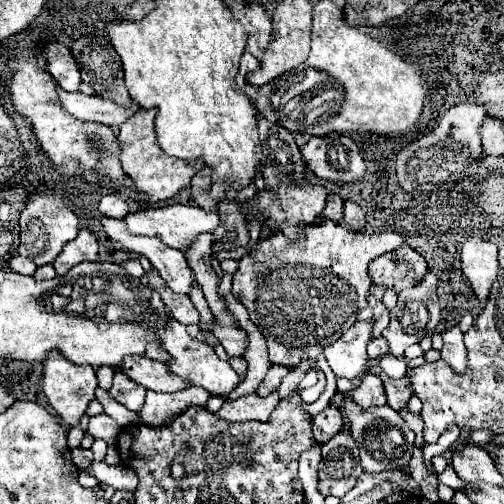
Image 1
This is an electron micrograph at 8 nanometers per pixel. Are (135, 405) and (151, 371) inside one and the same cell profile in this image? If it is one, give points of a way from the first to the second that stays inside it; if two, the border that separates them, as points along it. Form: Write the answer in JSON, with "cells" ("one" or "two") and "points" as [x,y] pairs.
{"cells":"two","points":[[120,369],[137,384],[147,388],[148,391]]}

